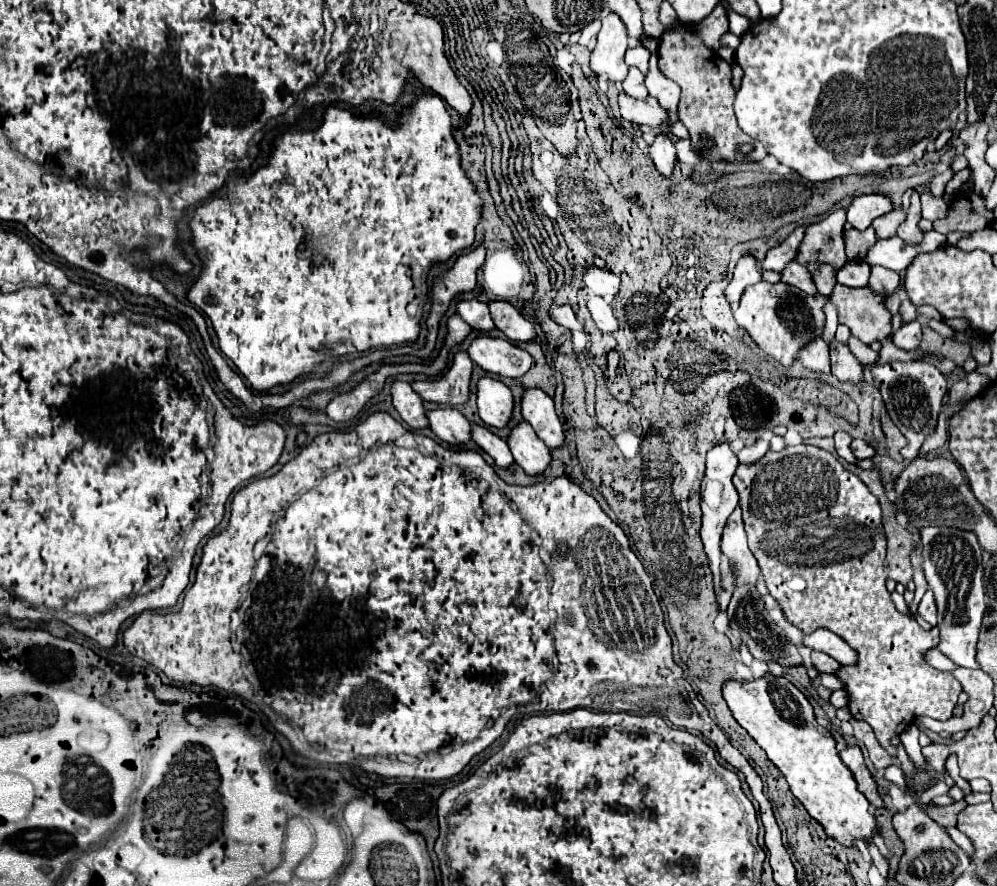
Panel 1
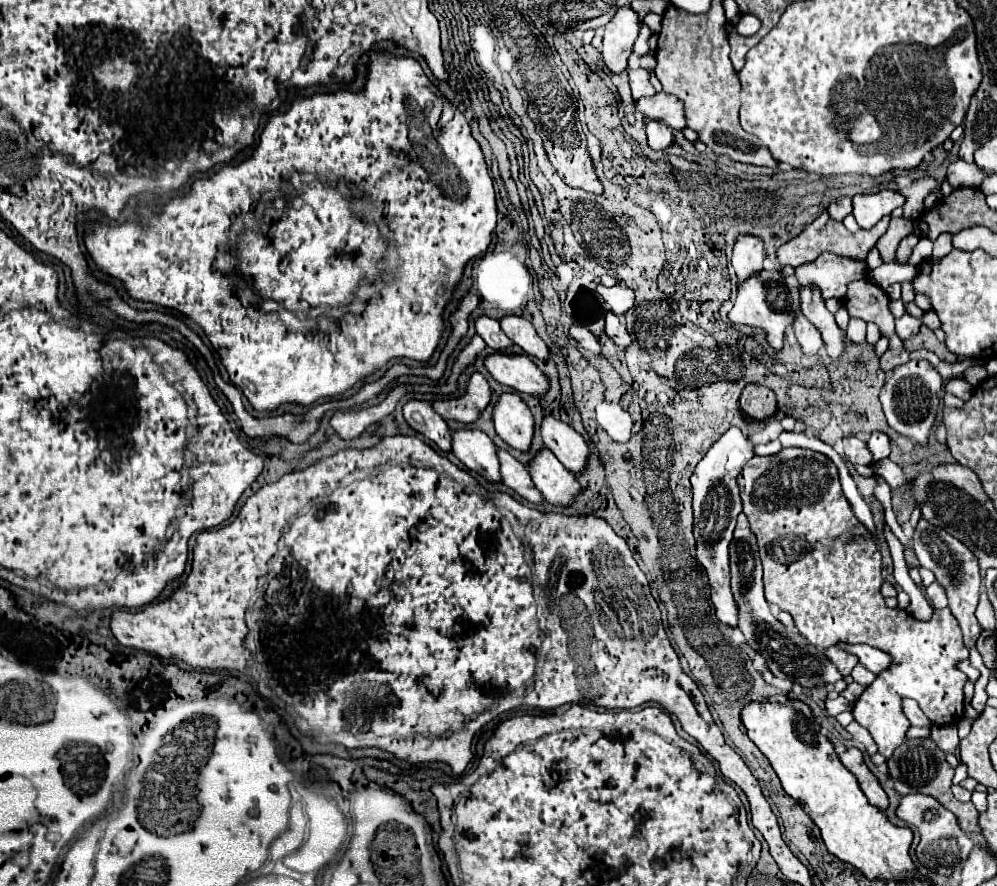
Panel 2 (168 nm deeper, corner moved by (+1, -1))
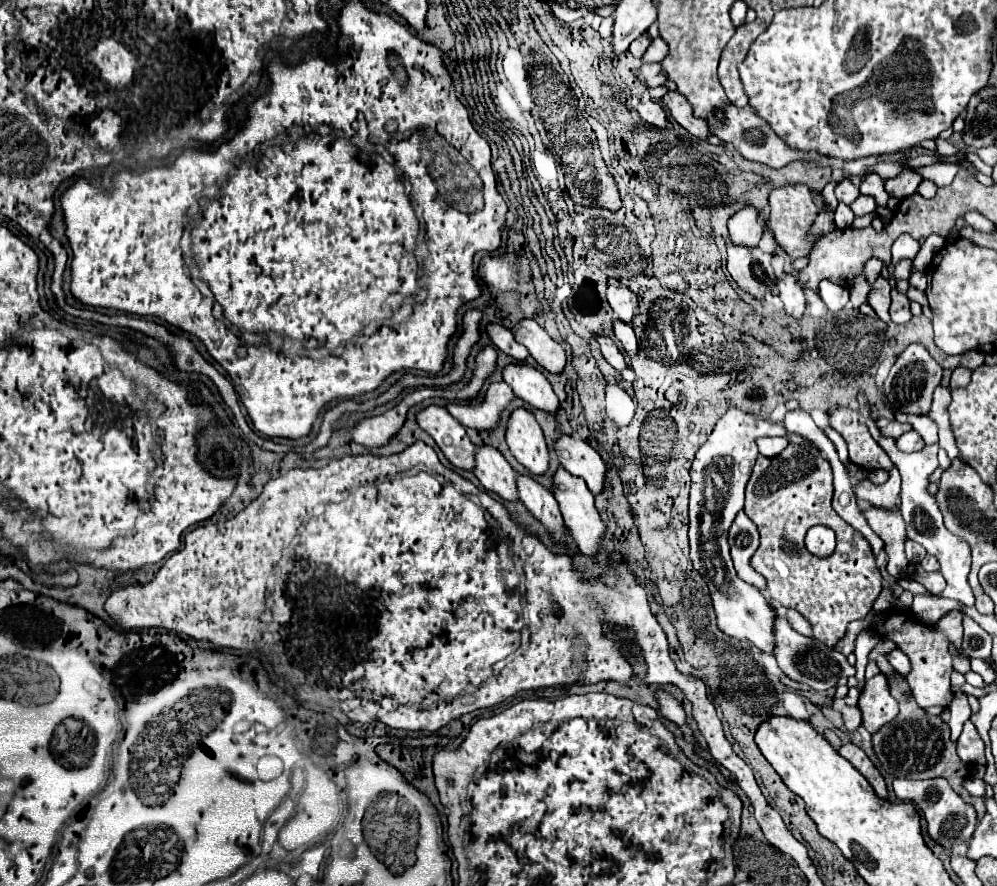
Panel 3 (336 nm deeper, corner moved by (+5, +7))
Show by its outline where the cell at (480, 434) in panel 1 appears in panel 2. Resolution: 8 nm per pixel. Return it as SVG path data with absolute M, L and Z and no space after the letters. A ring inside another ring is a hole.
M498 450L498 458L500 458L500 472L502 472L502 478L504 478L504 484L508 488L512 488L524 500L528 500L532 504L542 504L544 502L542 492L534 486L526 466L520 464L514 456L510 456L504 450Z

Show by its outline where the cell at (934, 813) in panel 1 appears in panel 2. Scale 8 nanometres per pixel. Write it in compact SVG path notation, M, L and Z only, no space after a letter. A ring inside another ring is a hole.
M906 738L902 742L902 746L898 746L898 750L894 750L894 754L886 760L888 770L890 770L890 778L894 782L894 790L900 794L912 794L914 792L924 792L934 796L936 800L940 800L948 810L952 810L958 820L962 830L966 832L978 832L978 810L968 802L958 802L952 796L952 776L954 776L954 768L946 762L946 754L934 744L932 738ZM914 782L914 784L912 784Z

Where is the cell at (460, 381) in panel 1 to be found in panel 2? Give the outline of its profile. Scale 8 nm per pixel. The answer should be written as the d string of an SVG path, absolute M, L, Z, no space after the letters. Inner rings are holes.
M476 372L476 374L472 374L472 378L468 382L466 396L462 396L460 400L434 402L432 406L446 420L472 424L478 420L482 410L486 410L486 406L490 404L490 396L492 396L492 388L490 388L488 380Z

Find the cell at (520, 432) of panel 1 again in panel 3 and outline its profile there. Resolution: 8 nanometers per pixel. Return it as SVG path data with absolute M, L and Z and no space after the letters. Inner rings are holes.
M562 466L554 472L554 482L552 482L552 494L560 506L560 512L562 512L562 518L564 518L564 524L572 530L572 536L578 544L578 548L584 552L584 554L596 554L598 552L598 544L606 532L606 526L604 522L600 520L598 516L598 510L594 508L594 496L592 492L588 490L586 482L582 482L582 478L578 476L572 476L568 470L564 470Z

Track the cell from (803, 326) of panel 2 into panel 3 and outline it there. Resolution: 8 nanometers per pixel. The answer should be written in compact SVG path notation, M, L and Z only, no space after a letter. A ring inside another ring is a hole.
M784 274L784 278L780 278L776 282L778 292L780 292L780 300L784 302L786 314L800 320L804 314L804 306L806 306L806 298L804 298L804 290L802 286L798 286L798 280L790 274Z

